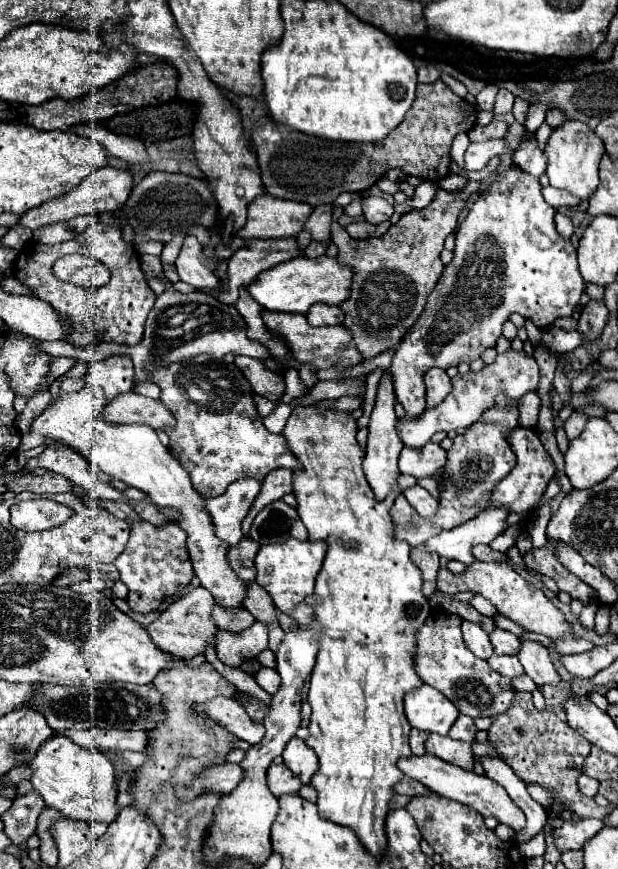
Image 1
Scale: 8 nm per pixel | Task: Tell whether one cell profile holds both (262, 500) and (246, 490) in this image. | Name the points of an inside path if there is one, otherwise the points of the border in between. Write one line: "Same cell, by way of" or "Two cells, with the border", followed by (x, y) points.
Two cells, with the border (243, 537), (241, 525), (248, 515), (254, 500), (260, 493), (261, 481)

